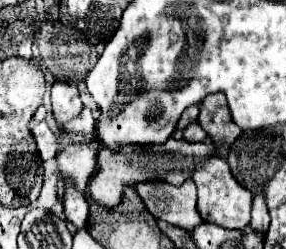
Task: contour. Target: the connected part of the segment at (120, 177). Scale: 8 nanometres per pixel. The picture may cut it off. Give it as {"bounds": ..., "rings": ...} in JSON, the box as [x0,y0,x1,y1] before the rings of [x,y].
{"bounds":[87,139,219,209],"rings":[[[167,139],[163,145],[147,145],[147,147],[121,147],[117,151],[111,151],[103,147],[97,153],[97,171],[87,181],[87,189],[95,203],[107,209],[115,209],[123,201],[125,187],[135,187],[137,183],[149,183],[149,181],[167,181],[175,187],[179,187],[183,181],[187,181],[195,167],[199,163],[205,163],[211,157],[217,157],[219,151],[213,143],[189,143],[185,139]]]}

